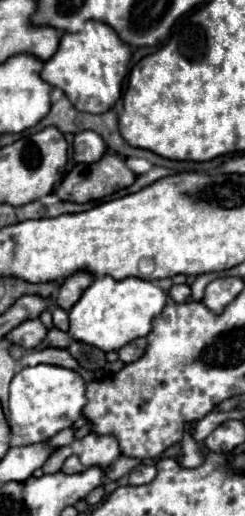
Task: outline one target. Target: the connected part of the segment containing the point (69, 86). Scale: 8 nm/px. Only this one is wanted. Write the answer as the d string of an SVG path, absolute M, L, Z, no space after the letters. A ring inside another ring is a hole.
M89 20L79 32L65 32L61 36L59 50L53 58L49 58L43 66L41 78L55 88L61 88L71 104L89 114L103 114L113 108L113 104L121 98L123 82L129 70L131 60L131 46L125 44L117 32L99 20ZM83 100L95 102L83 102Z

